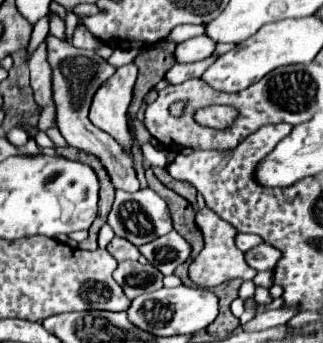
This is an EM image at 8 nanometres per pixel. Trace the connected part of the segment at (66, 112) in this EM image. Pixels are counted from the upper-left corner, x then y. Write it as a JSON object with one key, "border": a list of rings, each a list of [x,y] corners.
{"border":[[[53,35],[47,37],[47,45],[49,45],[49,63],[53,69],[53,91],[55,91],[55,101],[57,101],[57,125],[59,125],[61,135],[67,139],[67,143],[71,147],[85,151],[89,155],[95,155],[103,163],[105,171],[109,173],[115,189],[137,191],[139,181],[135,177],[131,153],[121,153],[121,147],[117,145],[117,141],[113,141],[113,137],[109,137],[107,133],[101,133],[87,117],[93,95],[117,69],[111,63],[107,63],[107,59],[99,57],[97,53],[77,49],[69,41],[61,41]]]}

